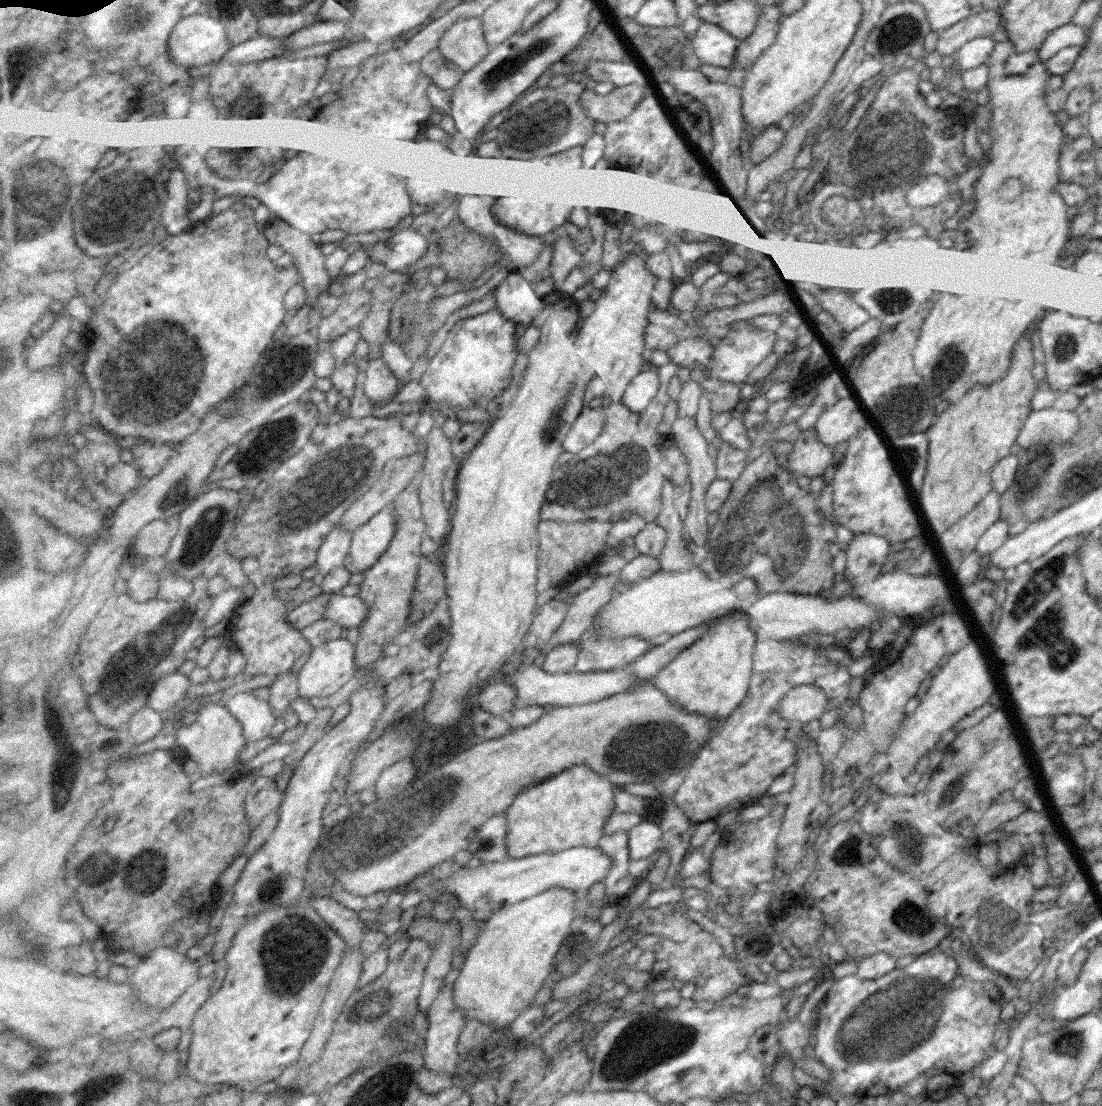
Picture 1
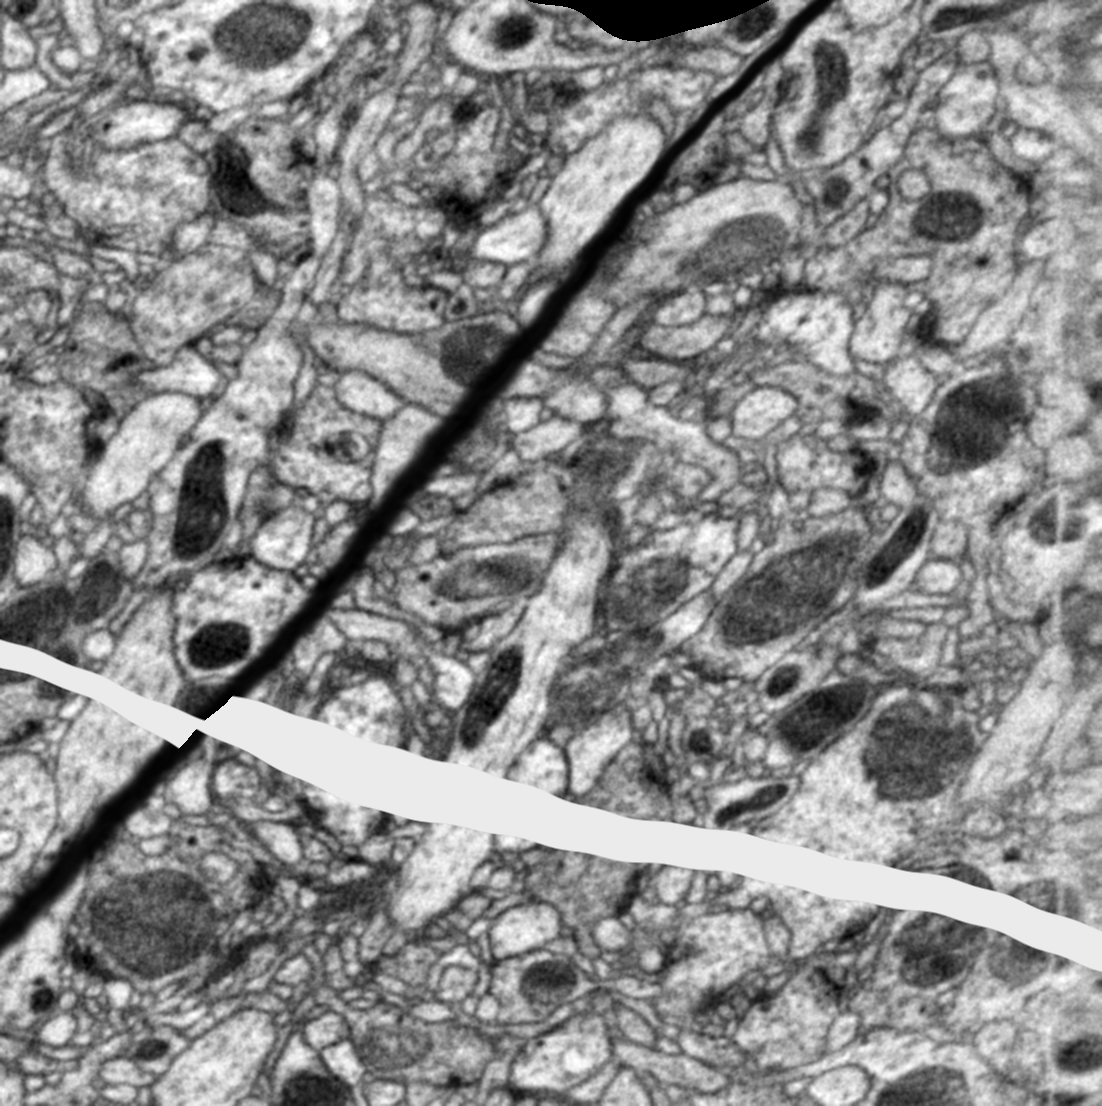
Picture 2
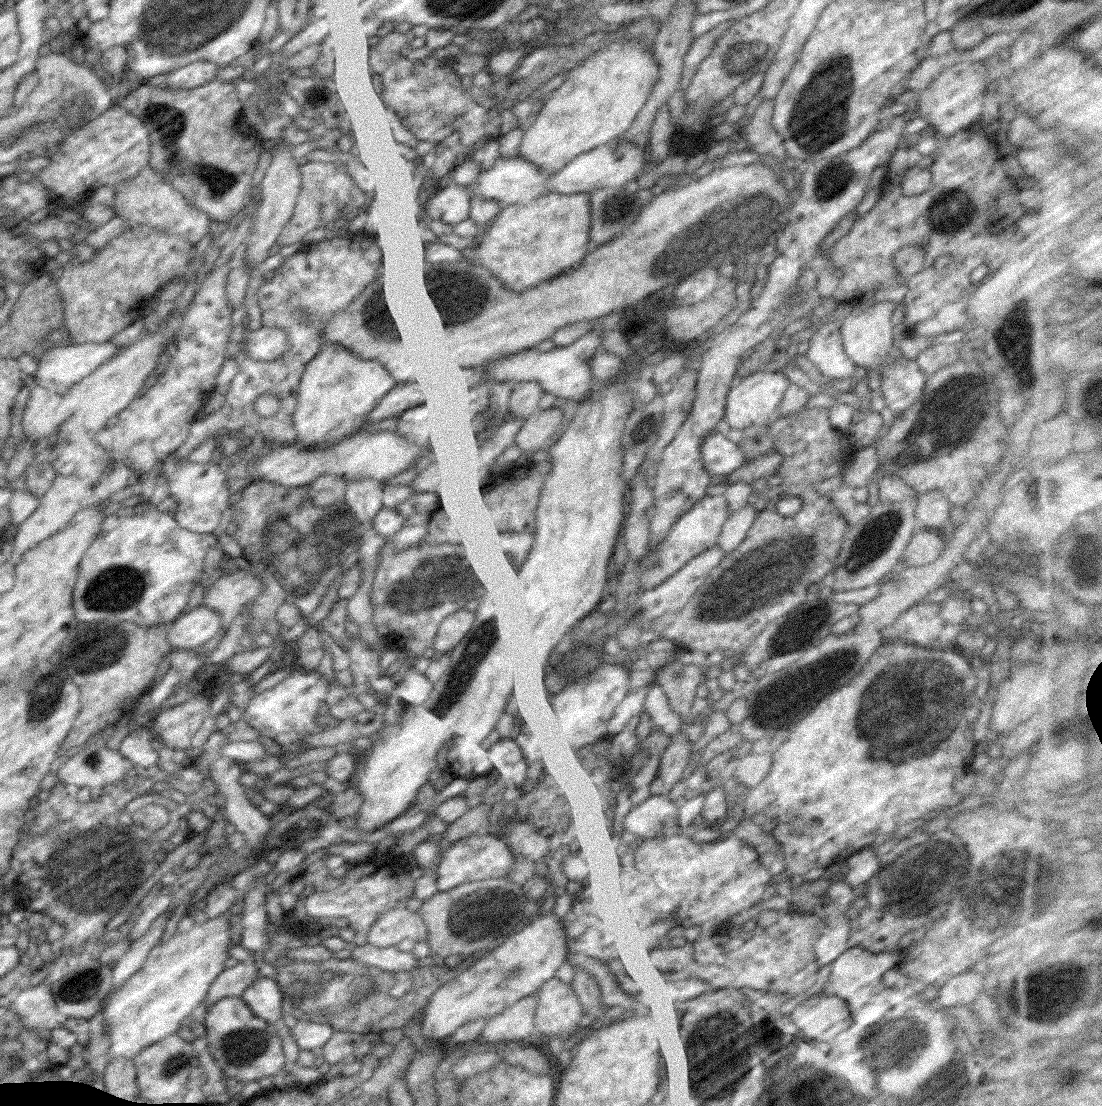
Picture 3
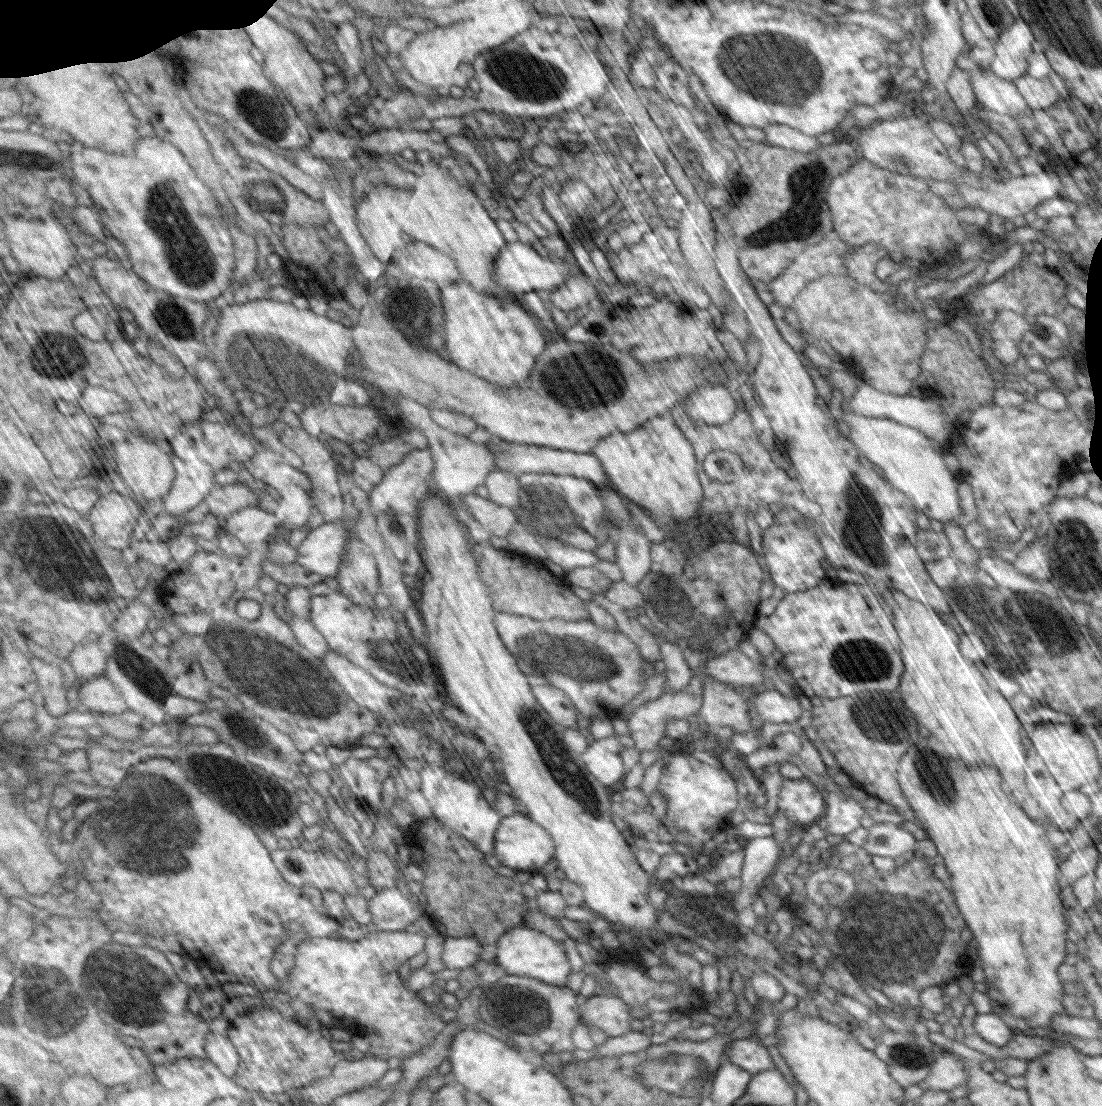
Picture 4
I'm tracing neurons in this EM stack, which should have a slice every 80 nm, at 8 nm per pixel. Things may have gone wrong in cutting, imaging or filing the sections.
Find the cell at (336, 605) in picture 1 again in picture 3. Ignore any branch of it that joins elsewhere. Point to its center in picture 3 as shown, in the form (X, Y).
(719, 456)

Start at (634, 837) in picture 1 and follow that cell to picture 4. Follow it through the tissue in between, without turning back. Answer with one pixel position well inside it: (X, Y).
(575, 293)

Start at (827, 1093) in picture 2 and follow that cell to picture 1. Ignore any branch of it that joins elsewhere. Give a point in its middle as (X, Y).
(198, 40)

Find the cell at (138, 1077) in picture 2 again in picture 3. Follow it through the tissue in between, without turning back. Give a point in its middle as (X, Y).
(34, 1006)

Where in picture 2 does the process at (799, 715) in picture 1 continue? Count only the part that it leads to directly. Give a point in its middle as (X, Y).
(357, 393)

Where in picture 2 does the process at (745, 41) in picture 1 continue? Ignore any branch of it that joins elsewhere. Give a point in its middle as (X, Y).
(327, 1029)

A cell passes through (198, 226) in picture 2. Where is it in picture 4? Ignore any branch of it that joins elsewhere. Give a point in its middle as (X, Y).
(861, 264)

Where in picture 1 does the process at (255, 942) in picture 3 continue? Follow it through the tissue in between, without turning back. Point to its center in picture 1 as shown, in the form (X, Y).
(724, 101)

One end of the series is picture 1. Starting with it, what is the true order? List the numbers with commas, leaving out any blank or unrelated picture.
1, 3, 4, 2

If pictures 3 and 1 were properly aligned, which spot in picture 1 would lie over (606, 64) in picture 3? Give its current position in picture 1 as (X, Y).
(513, 983)

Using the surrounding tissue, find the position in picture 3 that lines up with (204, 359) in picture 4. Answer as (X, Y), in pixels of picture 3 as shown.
(805, 219)

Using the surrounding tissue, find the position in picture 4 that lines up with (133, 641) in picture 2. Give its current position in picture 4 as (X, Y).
(944, 647)

